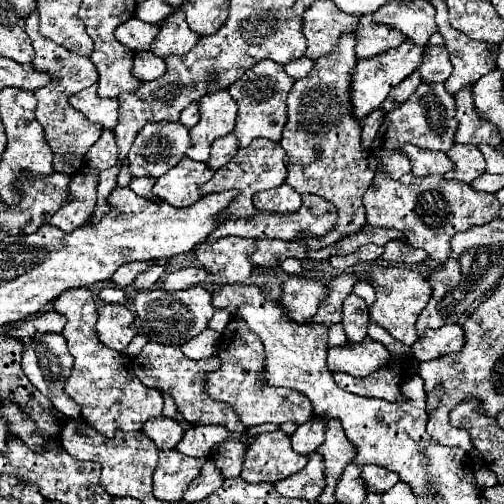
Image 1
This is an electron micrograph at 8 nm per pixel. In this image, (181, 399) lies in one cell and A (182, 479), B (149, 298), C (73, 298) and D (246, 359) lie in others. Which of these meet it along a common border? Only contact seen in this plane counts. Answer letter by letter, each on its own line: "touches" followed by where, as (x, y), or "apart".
A: apart
B: touches (163, 344)
C: touches (139, 378)
D: touches (220, 400)

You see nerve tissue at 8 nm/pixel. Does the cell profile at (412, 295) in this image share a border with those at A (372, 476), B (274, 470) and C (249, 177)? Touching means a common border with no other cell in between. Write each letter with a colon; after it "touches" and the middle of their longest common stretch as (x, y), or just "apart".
A: apart
B: apart
C: apart

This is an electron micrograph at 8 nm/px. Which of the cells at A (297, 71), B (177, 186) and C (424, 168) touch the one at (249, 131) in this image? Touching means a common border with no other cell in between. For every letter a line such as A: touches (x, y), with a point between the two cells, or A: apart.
A: touches (287, 73)
B: apart
C: apart

